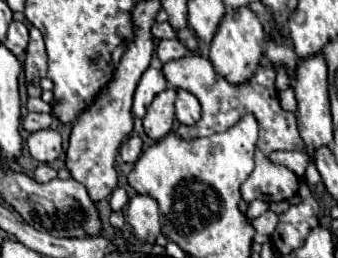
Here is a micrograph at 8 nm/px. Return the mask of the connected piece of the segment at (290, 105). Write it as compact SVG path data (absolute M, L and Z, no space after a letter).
M289 87L287 91L283 91L283 93L279 93L279 101L281 101L281 107L283 107L283 109L295 113L297 101L295 101L295 95L293 95L293 89L291 89L291 87Z

